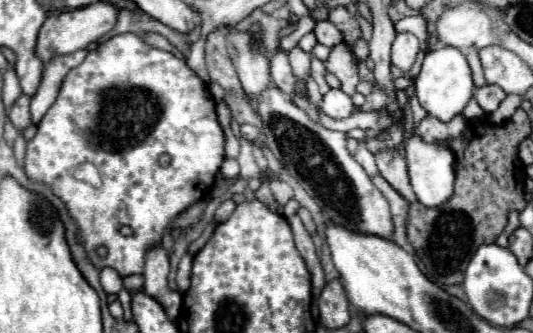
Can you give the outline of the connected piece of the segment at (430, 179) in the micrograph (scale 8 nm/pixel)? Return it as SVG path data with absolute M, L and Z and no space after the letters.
M416 136L406 142L406 162L412 190L424 206L440 206L454 194L454 152Z

